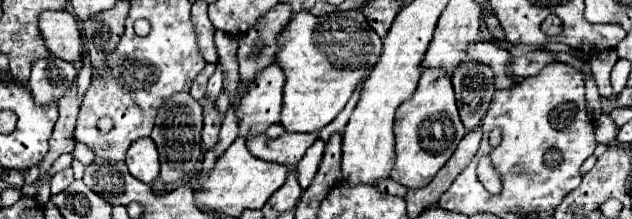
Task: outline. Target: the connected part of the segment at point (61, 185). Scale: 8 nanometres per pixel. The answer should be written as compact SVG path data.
M65 169L65 171L55 173L53 179L51 179L51 195L63 193L71 183L73 183L73 171L71 169Z

